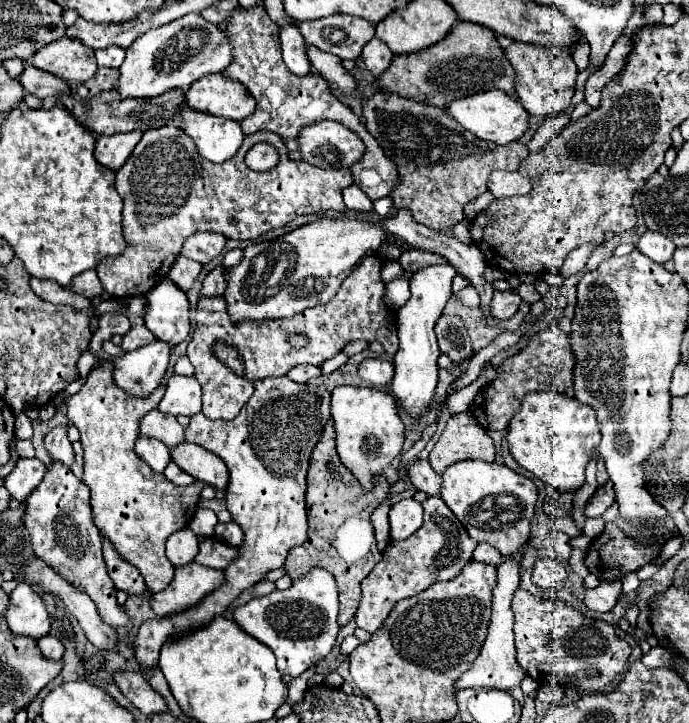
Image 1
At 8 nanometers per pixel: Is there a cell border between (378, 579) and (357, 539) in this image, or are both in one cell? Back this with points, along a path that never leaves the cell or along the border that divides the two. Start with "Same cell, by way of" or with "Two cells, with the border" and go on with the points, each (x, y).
Two cells, with the border (355, 617), (359, 602), (361, 601), (361, 582), (373, 571), (373, 568), (375, 568), (375, 566), (382, 560), (383, 552)

